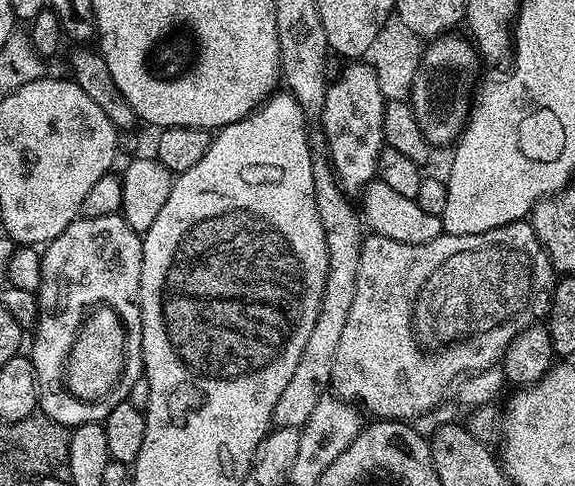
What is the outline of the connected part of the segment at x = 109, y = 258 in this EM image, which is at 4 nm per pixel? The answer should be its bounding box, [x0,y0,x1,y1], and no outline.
[27,214,145,429]

